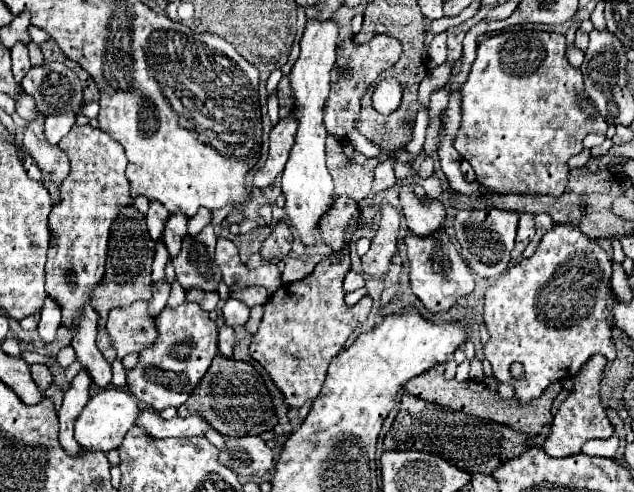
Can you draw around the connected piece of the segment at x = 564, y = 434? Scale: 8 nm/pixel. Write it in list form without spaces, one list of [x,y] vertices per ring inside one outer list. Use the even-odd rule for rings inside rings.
[[[592,355],[580,369],[578,375],[572,377],[574,385],[568,393],[568,397],[562,401],[558,413],[554,415],[552,421],[552,431],[544,443],[544,451],[550,457],[570,457],[580,453],[582,445],[590,439],[608,439],[614,429],[610,425],[610,419],[606,415],[606,409],[600,401],[600,381],[604,377],[604,367],[606,367],[606,359],[602,355]]]

